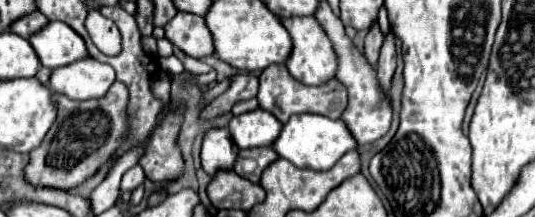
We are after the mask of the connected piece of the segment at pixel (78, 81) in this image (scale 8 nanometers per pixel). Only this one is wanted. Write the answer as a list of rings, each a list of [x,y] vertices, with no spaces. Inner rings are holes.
[[[93,58],[77,60],[69,66],[55,68],[49,78],[53,92],[65,94],[73,100],[101,98],[115,80],[115,70],[109,64],[101,64]]]

